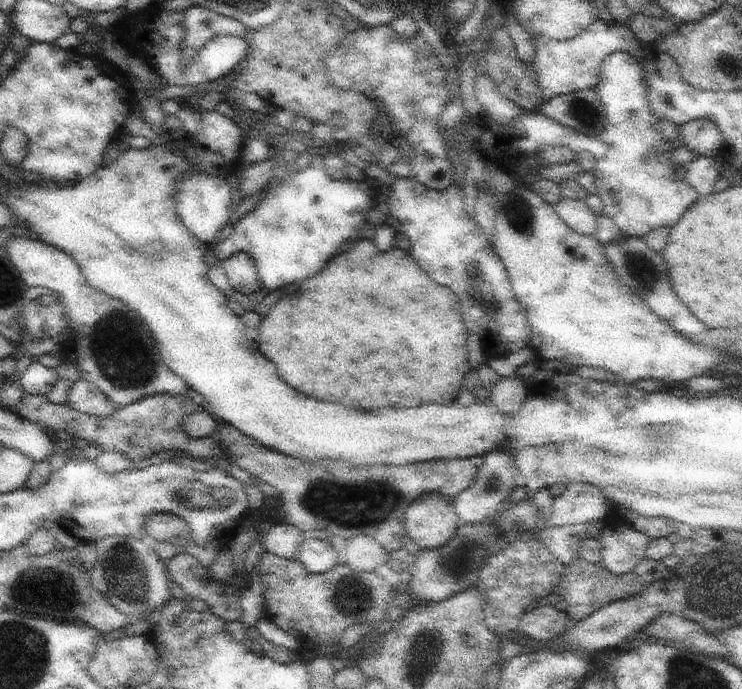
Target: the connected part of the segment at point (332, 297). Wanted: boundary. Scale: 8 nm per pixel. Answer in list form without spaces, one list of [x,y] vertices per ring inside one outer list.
[[[357,238],[354,241],[354,246],[352,246],[348,252],[344,252],[344,254],[340,254],[340,256],[336,256],[336,258],[332,258],[324,268],[322,268],[322,272],[318,272],[316,276],[312,276],[312,278],[308,278],[306,282],[299,282],[298,286],[302,284],[302,290],[298,290],[298,292],[292,292],[292,294],[288,294],[288,291],[284,293],[282,298],[276,302],[276,306],[272,308],[272,312],[268,314],[268,318],[261,322],[262,326],[260,328],[260,334],[258,336],[258,346],[262,351],[262,354],[268,359],[271,360],[274,364],[276,364],[276,368],[278,368],[278,374],[280,374],[280,378],[284,378],[290,386],[294,386],[296,390],[300,390],[302,394],[306,394],[306,396],[310,396],[310,398],[316,398],[316,400],[326,400],[326,402],[342,402],[342,404],[346,404],[346,406],[354,406],[354,408],[364,408],[364,410],[378,410],[378,408],[386,408],[386,406],[398,406],[398,408],[410,408],[410,406],[422,406],[424,402],[436,402],[436,404],[446,404],[448,406],[448,402],[454,402],[456,400],[456,396],[460,394],[460,390],[463,389],[462,381],[464,380],[464,376],[468,374],[468,371],[471,369],[469,365],[469,352],[466,350],[468,348],[468,335],[466,326],[464,326],[464,322],[462,322],[462,314],[460,314],[460,305],[457,299],[457,296],[452,292],[452,290],[448,290],[446,286],[440,286],[440,284],[436,284],[434,280],[430,280],[428,278],[428,274],[424,274],[422,270],[420,270],[420,266],[416,264],[416,260],[412,258],[411,253],[408,251],[402,250],[401,248],[394,247],[392,250],[388,252],[382,252],[376,243],[373,240],[369,239],[359,239]]]

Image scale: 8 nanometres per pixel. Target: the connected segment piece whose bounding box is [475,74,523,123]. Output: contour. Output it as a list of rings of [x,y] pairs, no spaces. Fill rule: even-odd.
[[[488,74],[475,77],[475,96],[485,114],[499,123],[515,121],[523,111],[515,102],[506,98],[498,83]]]

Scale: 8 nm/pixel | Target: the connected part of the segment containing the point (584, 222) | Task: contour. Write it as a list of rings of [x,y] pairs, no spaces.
[[[562,197],[552,205],[558,216],[572,229],[583,235],[597,236],[597,214],[587,205],[587,202],[578,199]]]

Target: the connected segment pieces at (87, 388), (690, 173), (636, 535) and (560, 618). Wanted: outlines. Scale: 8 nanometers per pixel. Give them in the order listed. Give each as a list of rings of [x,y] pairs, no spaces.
[[[84,379],[73,382],[69,392],[68,406],[97,417],[107,417],[119,408],[92,382]]]
[[[697,156],[688,166],[684,180],[692,186],[700,198],[707,197],[716,190],[721,176],[713,157]]]
[[[628,524],[606,525],[597,538],[602,545],[602,563],[615,575],[638,570],[646,561],[651,539]]]
[[[534,606],[525,612],[518,632],[536,642],[552,642],[566,629],[569,615],[554,606]]]

